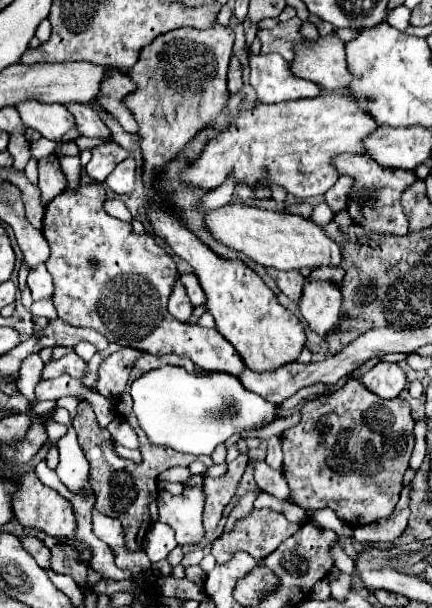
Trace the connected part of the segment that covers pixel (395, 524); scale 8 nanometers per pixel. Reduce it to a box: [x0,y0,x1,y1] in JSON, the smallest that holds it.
[354,484,412,542]

